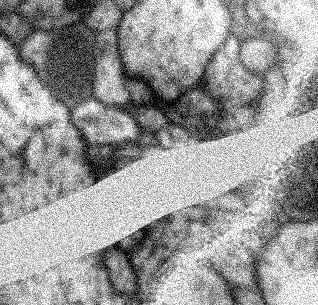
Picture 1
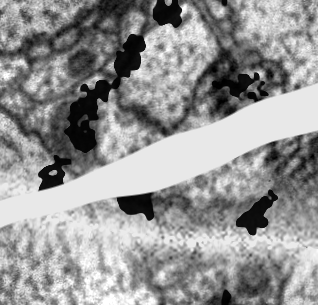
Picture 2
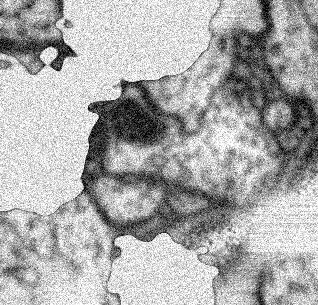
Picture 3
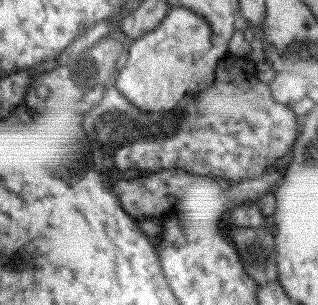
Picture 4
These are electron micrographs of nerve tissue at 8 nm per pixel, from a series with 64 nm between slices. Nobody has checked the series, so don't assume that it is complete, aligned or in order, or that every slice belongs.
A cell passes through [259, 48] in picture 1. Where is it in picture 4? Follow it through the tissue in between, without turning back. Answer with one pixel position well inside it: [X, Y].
[287, 89]

